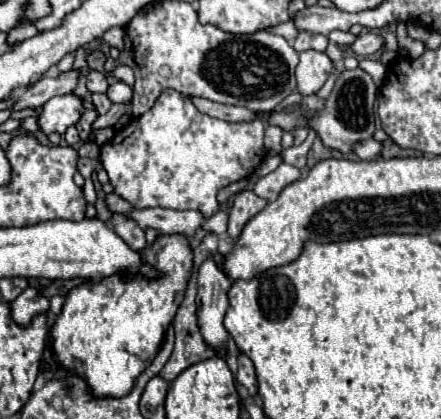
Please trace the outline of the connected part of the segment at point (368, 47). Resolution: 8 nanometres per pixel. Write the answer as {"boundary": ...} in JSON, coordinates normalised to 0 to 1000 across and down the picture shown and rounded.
{"boundary":[[[830,79],[830,84],[807,88],[807,98],[794,107],[794,122],[798,122],[803,131],[812,131],[812,136],[830,136],[830,131],[853,126],[853,122],[866,117],[866,112],[871,112],[871,103],[866,103],[866,93],[862,93],[857,84]]]}

